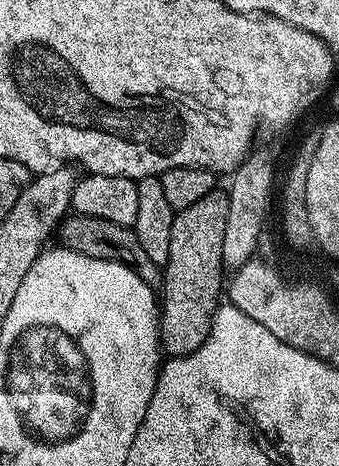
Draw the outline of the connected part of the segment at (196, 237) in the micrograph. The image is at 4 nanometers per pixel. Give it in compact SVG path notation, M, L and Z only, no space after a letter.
M215 188L212 192L208 192L208 196L196 200L196 204L177 211L172 220L172 245L168 247L168 260L160 287L160 346L169 357L179 358L196 352L196 348L200 348L204 340L208 340L214 313L220 305L218 297L221 294L223 297L224 294L222 253L224 252L224 224L227 220L228 193L222 188Z

